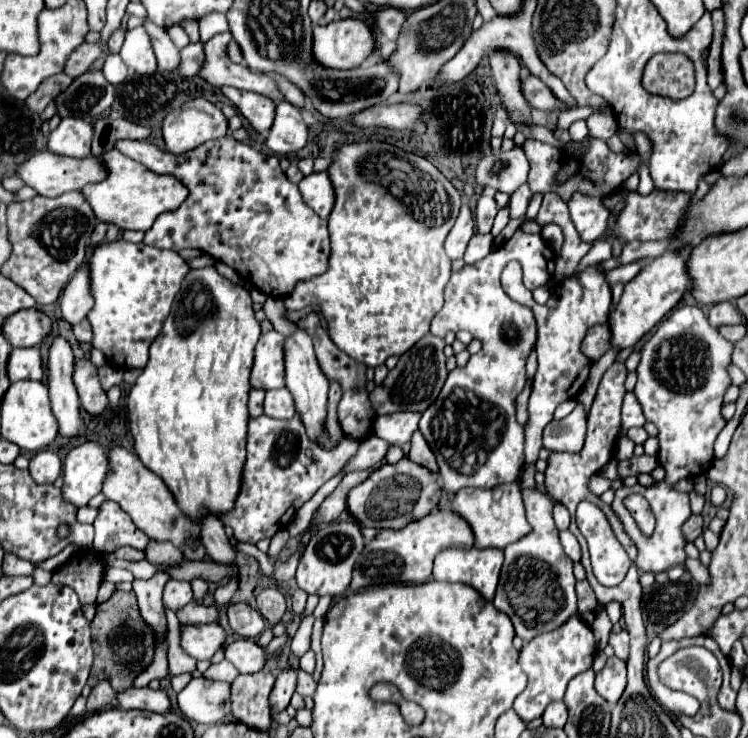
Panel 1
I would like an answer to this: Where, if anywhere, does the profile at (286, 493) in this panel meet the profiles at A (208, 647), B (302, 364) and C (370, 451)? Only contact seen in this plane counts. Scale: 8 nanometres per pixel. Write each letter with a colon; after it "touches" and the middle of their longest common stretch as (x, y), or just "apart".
A: apart
B: touches (305, 427)
C: touches (349, 457)

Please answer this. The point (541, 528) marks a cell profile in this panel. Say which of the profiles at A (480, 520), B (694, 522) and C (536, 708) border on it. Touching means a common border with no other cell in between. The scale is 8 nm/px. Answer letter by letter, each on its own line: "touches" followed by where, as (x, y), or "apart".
A: touches (526, 519)
B: apart
C: touches (552, 630)

